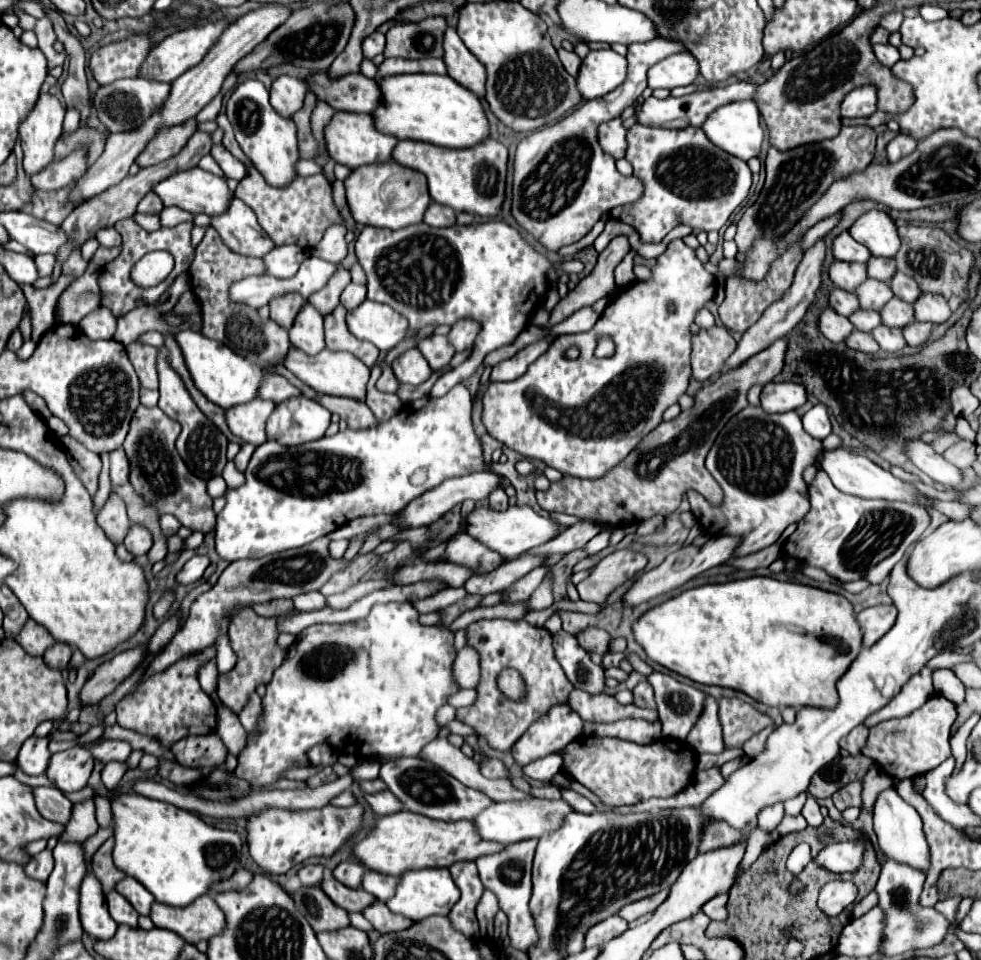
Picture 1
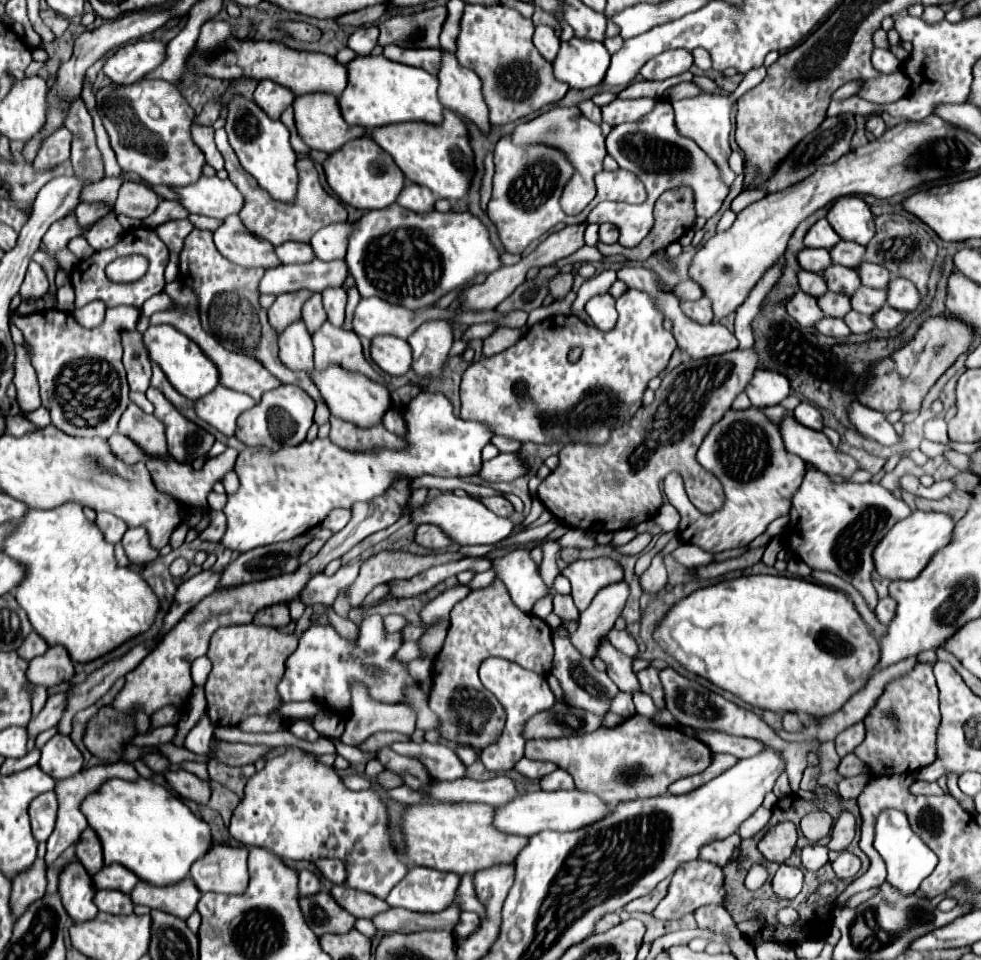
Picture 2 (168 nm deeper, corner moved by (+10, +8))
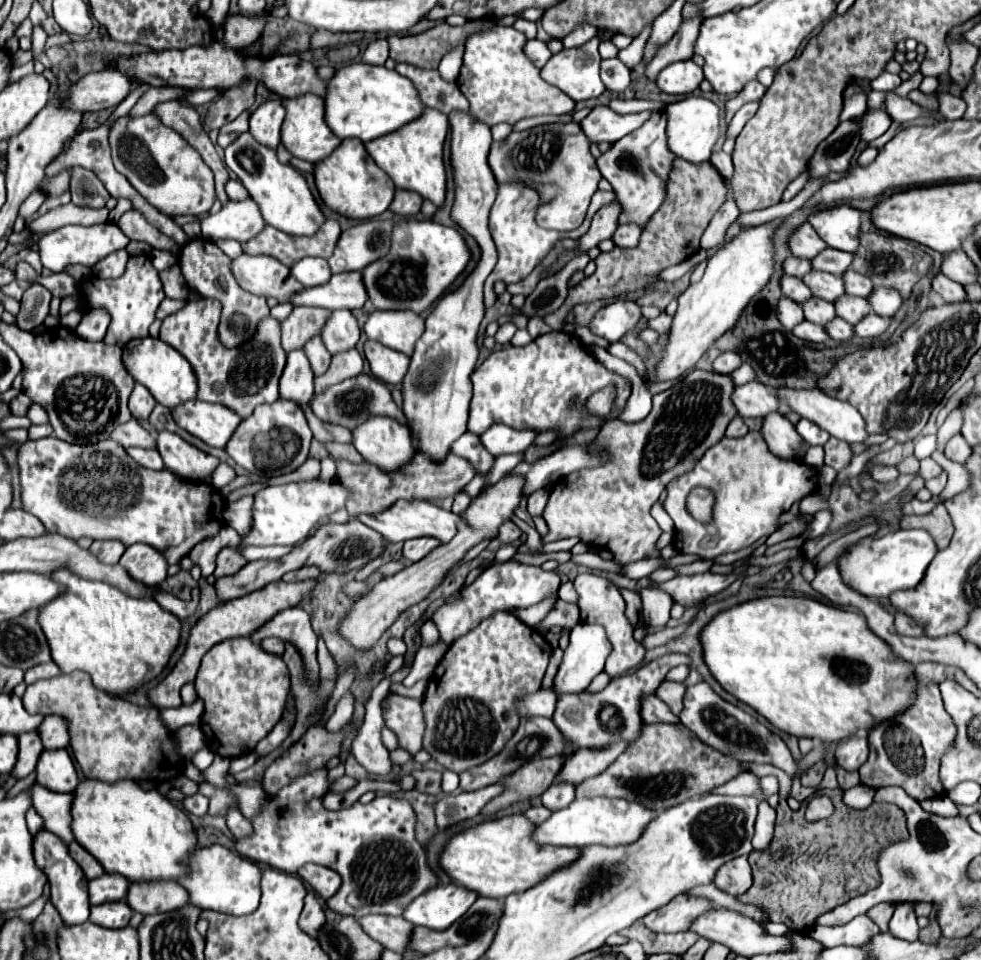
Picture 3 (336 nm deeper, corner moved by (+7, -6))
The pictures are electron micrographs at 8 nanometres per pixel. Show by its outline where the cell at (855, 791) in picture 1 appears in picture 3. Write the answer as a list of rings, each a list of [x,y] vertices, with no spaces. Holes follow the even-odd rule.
[[[938,795],[938,797],[932,797],[932,799],[926,799],[926,801],[920,801],[920,805],[930,811],[930,813],[936,813],[936,815],[944,815],[944,817],[952,817],[958,813],[956,805],[948,799],[948,795]]]

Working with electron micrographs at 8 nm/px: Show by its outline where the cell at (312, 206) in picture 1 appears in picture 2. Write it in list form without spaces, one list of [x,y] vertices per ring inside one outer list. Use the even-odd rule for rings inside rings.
[[[217,129],[215,131],[215,145],[217,145],[217,149],[221,151],[221,155],[225,159],[225,169],[229,171],[229,179],[237,185],[237,189],[245,197],[245,207],[239,213],[243,225],[251,233],[255,233],[255,235],[271,241],[275,247],[281,245],[281,243],[285,243],[285,241],[303,241],[303,243],[307,243],[319,229],[323,229],[323,227],[327,227],[331,223],[347,221],[347,211],[345,211],[343,203],[339,199],[331,197],[329,193],[325,193],[325,189],[319,183],[319,177],[317,177],[317,171],[313,167],[313,161],[309,157],[303,157],[297,163],[297,167],[299,167],[299,179],[301,181],[299,181],[299,191],[297,191],[295,205],[283,205],[283,203],[271,199],[271,195],[265,189],[261,189],[257,185],[257,181],[239,165],[235,153],[231,153],[231,147],[227,145],[225,129]]]

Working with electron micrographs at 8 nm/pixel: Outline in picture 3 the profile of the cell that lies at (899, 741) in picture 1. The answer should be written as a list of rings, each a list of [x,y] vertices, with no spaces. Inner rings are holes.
[[[916,679],[916,697],[912,699],[912,703],[896,717],[890,717],[870,729],[868,733],[870,757],[860,767],[862,785],[868,785],[872,789],[878,789],[878,785],[900,785],[916,801],[940,795],[942,793],[942,785],[938,781],[940,757],[952,743],[954,735],[956,727],[950,715],[944,711],[938,683],[924,685]]]

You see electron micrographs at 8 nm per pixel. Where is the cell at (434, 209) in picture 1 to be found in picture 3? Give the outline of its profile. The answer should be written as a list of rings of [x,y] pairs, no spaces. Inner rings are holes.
[[[398,189],[396,191],[396,197],[390,205],[390,211],[392,213],[398,213],[402,217],[414,217],[420,213],[422,209],[422,197],[418,193],[412,193],[412,191],[404,191],[404,189]]]

